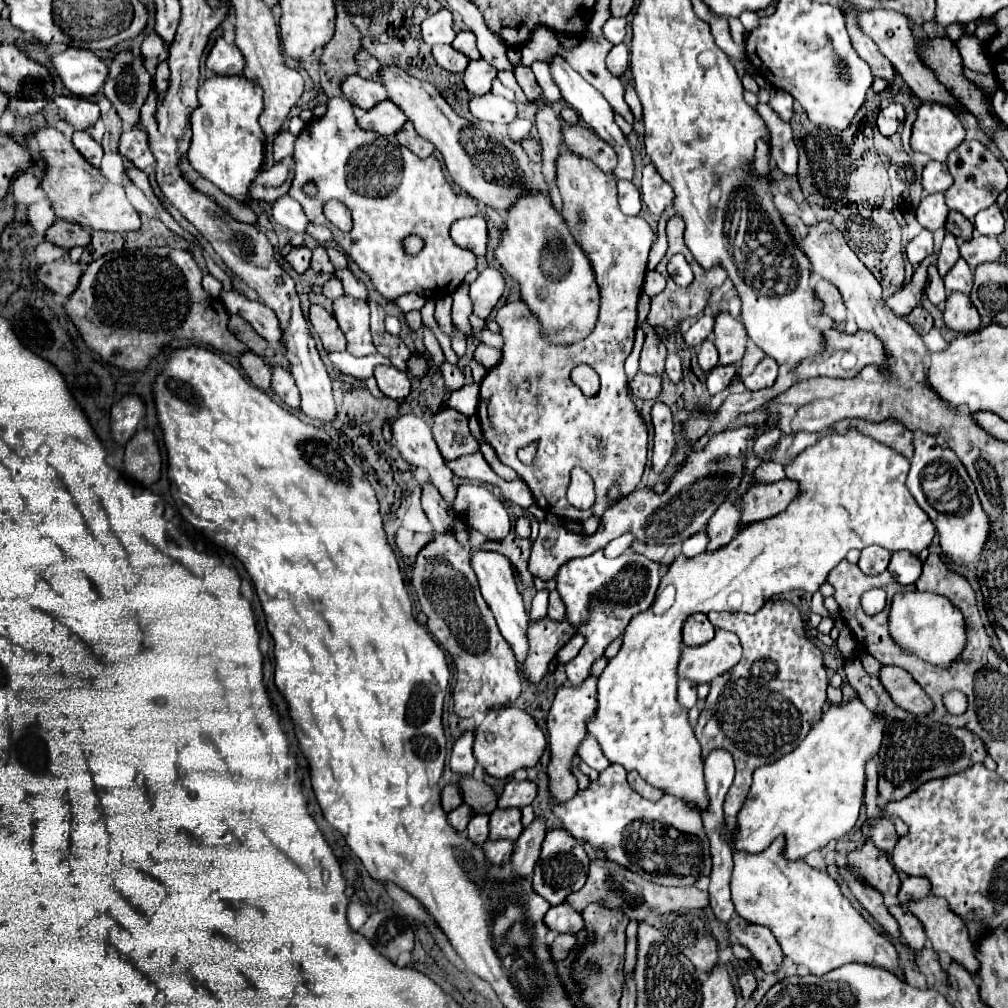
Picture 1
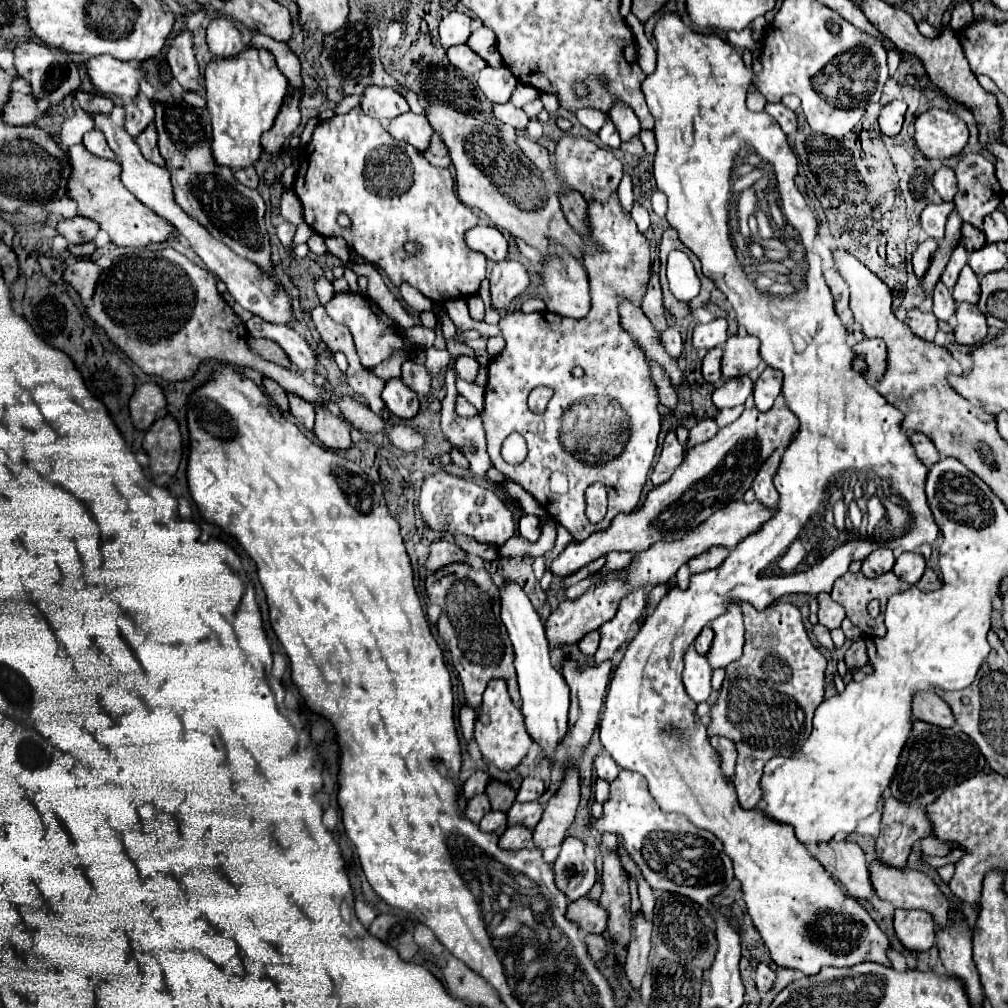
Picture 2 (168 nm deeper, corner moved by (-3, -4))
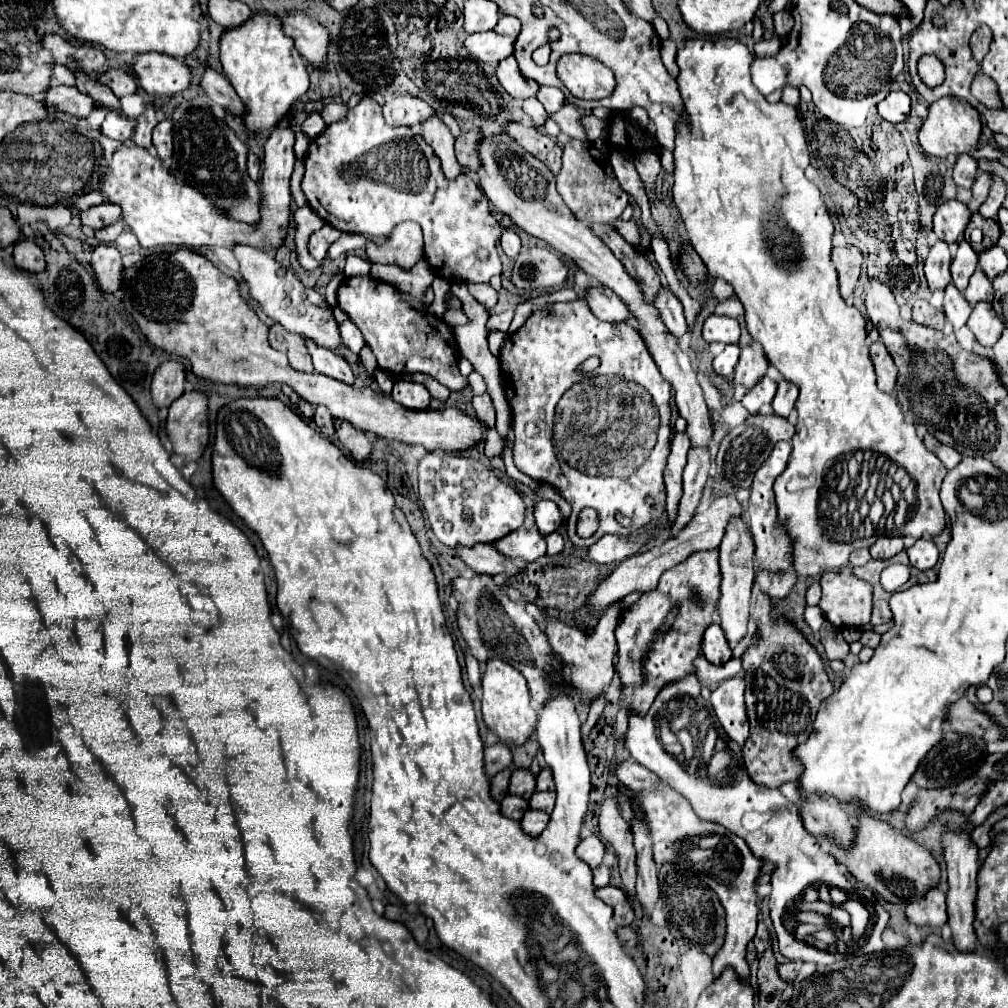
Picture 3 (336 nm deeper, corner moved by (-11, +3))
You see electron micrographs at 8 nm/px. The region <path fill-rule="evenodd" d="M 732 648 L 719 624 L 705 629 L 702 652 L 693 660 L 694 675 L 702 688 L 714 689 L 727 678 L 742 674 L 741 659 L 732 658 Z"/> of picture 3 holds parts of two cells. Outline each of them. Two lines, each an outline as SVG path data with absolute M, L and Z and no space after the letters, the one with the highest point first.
M709 625L702 637L701 650L703 656L715 665L722 665L732 659L732 646L727 642L721 626Z
M700 652L693 660L694 675L699 679L701 687L714 689L726 681L727 678L742 674L742 663L740 658L732 658L727 663L715 665L708 661Z

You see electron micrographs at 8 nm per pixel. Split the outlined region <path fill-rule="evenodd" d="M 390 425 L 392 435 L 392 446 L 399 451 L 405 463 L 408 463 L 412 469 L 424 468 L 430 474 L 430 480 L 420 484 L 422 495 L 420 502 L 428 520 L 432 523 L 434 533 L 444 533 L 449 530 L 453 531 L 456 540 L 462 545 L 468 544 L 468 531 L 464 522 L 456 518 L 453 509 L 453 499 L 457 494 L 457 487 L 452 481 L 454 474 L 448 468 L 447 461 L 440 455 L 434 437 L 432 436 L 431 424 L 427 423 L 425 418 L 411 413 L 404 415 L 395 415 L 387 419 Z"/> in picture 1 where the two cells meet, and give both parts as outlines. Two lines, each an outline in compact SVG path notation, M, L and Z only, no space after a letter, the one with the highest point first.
M411 413L404 415L395 415L387 419L387 423L390 425L392 435L392 446L399 451L400 457L402 457L405 463L408 463L412 469L424 468L430 474L429 482L435 486L435 488L443 496L444 503L447 504L447 508L453 509L453 499L457 494L457 487L452 481L454 474L452 470L448 468L447 461L440 455L434 437L432 436L431 424L427 423L425 418L417 416Z
M429 481L420 484L422 495L420 502L428 520L432 523L434 533L453 531L456 540L462 545L468 544L468 531L464 522L456 518L454 511L447 508L443 496Z

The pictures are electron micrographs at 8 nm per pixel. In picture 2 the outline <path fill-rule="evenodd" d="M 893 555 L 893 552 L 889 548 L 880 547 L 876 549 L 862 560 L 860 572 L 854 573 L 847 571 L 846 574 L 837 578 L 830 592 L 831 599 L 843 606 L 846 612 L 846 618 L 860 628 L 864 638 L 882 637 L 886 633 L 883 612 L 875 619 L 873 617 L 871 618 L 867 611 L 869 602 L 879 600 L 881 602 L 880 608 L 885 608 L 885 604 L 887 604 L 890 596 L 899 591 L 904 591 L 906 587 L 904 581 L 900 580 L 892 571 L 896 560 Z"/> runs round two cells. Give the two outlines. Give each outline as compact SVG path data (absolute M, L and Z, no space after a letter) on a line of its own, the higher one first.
M880 547L862 560L861 573L866 578L877 578L889 571L892 571L895 558L889 548Z
M847 571L846 574L843 574L843 576L837 578L837 581L834 582L830 596L831 599L843 606L846 612L846 618L860 628L864 638L876 638L882 637L884 633L886 633L886 627L883 612L875 619L869 616L870 614L867 611L869 602L879 600L879 602L881 602L880 608L885 608L885 604L887 604L887 600L889 600L890 596L899 591L904 591L905 587L906 584L904 581L900 580L893 571L889 571L882 576L877 576L877 578L866 578L861 571L857 573Z

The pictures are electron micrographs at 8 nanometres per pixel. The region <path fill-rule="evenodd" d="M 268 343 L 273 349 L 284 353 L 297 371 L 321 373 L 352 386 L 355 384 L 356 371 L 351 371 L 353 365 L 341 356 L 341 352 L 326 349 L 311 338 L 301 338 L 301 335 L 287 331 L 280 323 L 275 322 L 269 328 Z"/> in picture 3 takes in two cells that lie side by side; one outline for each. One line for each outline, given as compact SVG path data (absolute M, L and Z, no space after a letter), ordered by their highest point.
M275 322L269 328L268 343L273 349L284 353L289 364L297 371L306 373L314 372L312 359L304 345L304 338L301 335L287 331L280 323Z
M304 338L304 345L312 359L314 372L354 386L356 371L351 371L353 365L341 356L341 352L326 349L311 338Z

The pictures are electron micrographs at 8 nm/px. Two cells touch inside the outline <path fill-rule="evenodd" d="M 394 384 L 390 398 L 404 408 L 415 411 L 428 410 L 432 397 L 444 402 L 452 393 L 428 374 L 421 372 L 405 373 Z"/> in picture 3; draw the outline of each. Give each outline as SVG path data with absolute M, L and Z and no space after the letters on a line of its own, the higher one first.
M415 372L411 374L405 373L401 377L411 382L422 383L422 385L425 385L425 388L428 389L431 398L436 397L442 402L447 400L447 398L452 393L450 389L447 389L447 387L439 384L438 381L436 381L435 379L433 379L432 377L428 376L428 374L425 373L421 372Z
M400 378L394 383L390 398L406 409L428 410L431 395L425 385Z

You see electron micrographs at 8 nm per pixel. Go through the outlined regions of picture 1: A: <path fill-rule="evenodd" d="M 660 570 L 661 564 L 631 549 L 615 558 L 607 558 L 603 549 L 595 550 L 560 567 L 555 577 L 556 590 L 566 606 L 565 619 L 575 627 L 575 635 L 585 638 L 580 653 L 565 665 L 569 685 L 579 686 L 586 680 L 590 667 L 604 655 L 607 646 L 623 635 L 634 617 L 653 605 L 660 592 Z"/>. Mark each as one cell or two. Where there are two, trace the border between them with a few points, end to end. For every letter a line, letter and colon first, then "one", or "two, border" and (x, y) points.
A: one

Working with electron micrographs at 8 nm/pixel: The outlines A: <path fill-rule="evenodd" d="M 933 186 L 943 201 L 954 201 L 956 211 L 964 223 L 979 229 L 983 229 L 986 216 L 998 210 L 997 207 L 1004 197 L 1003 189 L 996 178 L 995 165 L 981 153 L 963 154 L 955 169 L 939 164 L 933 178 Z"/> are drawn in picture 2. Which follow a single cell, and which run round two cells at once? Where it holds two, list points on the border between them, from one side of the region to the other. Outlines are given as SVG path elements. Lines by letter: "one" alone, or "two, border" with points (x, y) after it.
A: two, border (954, 169), (957, 183), (954, 200)

